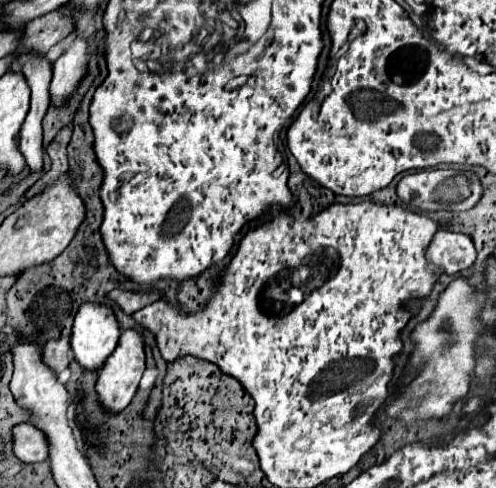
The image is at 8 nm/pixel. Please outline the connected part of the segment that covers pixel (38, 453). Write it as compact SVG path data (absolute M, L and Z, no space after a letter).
M30 423L12 427L12 453L22 463L38 463L48 457L48 445L42 431Z

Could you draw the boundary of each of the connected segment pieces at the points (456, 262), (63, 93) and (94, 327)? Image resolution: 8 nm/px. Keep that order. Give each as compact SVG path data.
M440 229L426 247L426 259L446 275L456 275L474 263L476 249L468 235Z
M76 39L68 51L64 51L52 65L52 85L50 85L50 99L52 103L60 105L66 101L72 91L76 89L78 81L84 77L84 63L90 55L90 49L84 39Z
M84 305L76 313L70 347L84 371L98 371L118 345L118 323L110 307Z

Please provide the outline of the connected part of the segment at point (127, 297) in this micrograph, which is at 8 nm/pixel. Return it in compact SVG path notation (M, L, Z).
M114 289L106 295L112 303L116 303L126 315L132 315L134 311L146 307L148 303L154 303L156 299L160 299L160 293L130 293L130 291L122 291L122 289Z

